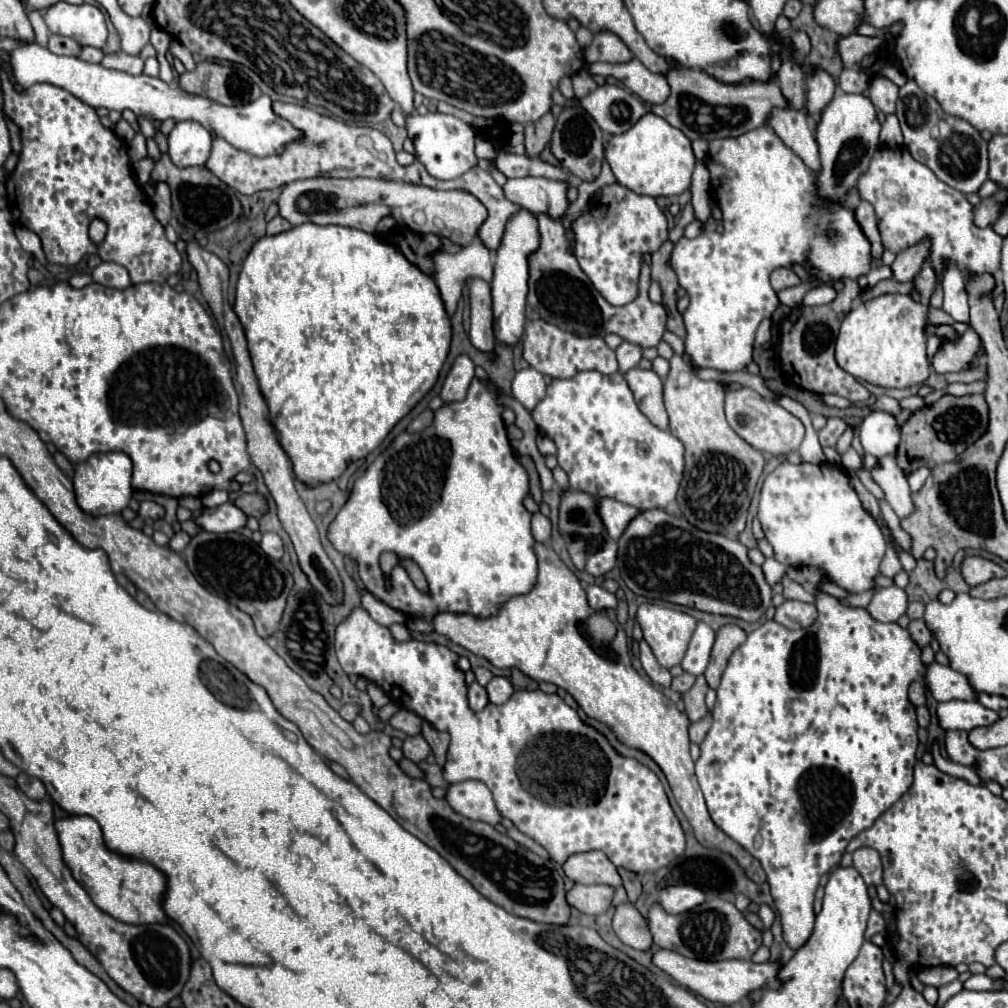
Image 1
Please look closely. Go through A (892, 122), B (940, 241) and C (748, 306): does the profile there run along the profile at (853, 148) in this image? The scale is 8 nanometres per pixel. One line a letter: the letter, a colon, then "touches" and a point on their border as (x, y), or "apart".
A: touches (879, 135)
B: touches (868, 166)
C: touches (825, 196)

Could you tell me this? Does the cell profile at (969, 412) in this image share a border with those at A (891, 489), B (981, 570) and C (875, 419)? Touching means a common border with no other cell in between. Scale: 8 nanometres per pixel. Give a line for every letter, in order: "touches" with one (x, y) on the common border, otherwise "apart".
A: touches (899, 468)
B: apart
C: touches (899, 441)

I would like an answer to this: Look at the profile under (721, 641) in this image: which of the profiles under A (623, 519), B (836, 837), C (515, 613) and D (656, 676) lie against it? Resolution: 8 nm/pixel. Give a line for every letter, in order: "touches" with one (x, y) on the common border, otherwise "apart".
A: apart
B: touches (728, 661)
C: touches (706, 680)
D: apart

